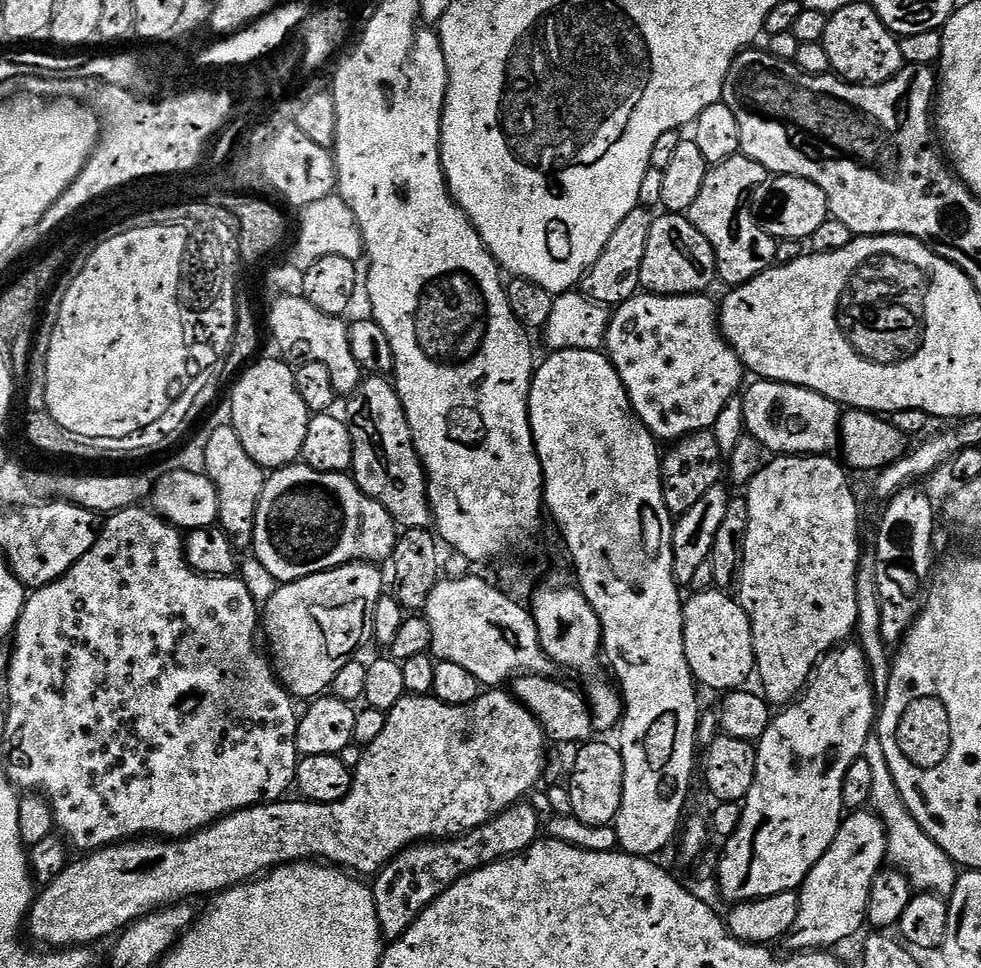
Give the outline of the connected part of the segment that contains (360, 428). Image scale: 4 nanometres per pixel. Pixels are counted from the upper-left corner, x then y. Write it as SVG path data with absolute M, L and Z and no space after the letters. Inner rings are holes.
M369 375L361 383L351 397L348 412L352 415L350 427L352 429L352 466L351 475L356 484L371 500L378 500L384 505L384 509L393 514L399 512L412 512L416 504L424 504L428 477L424 475L424 465L420 463L420 455L412 441L412 431L408 425L408 419L404 413L402 402L396 393L395 383L383 376Z

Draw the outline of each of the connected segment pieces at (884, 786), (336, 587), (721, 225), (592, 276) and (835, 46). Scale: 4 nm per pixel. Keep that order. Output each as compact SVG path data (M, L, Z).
M878 738L869 740L864 748L863 758L870 764L873 775L873 790L871 807L876 815L880 816L888 833L887 855L893 865L899 866L911 880L913 889L920 892L931 892L945 898L951 897L956 889L958 865L944 853L938 845L922 830L922 826L910 814L898 786L894 782L894 774L890 774L890 766L886 762L886 754L882 750L882 742Z
M357 562L355 564L343 564L341 568L335 568L329 572L322 574L314 574L307 576L301 580L295 580L289 584L280 584L277 592L272 598L265 603L262 608L262 632L268 635L268 644L272 647L270 659L276 669L277 676L280 677L280 683L284 685L285 690L300 702L311 702L327 693L331 689L334 678L338 674L338 670L342 670L342 666L349 658L355 657L356 652L360 648L360 643L367 637L370 632L370 626L374 622L374 610L378 610L378 602L381 596L385 595L384 576L379 572L377 565L372 562Z
M743 154L730 158L726 162L709 167L706 174L706 182L702 182L702 190L698 198L694 198L694 206L686 213L688 221L692 223L710 242L710 246L716 255L716 271L721 281L725 280L728 286L745 284L762 274L767 268L776 264L776 237L768 233L767 227L756 221L756 199L763 194L764 188L769 187L770 174L766 166L754 162Z
M637 206L622 218L618 230L610 234L610 242L596 259L596 264L587 272L582 281L582 292L594 303L605 306L619 306L631 300L641 291L640 275L642 258L646 258L646 242L650 242L650 226L654 219L649 209Z
M854 2L831 13L822 43L830 58L832 72L850 84L881 84L897 76L905 65L896 33L878 18L871 3Z

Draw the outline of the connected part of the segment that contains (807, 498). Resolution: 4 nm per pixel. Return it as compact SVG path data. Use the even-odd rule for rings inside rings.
M828 454L777 455L760 468L746 487L748 529L738 599L752 623L755 675L758 680L760 676L762 695L772 706L787 706L797 699L808 687L821 658L843 645L856 631L856 575L860 572L862 559L860 508L856 505L845 465L832 458Z

